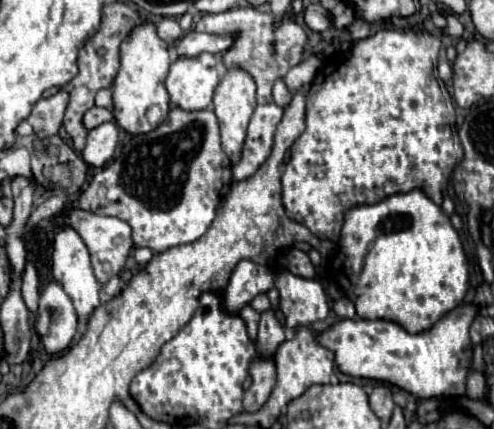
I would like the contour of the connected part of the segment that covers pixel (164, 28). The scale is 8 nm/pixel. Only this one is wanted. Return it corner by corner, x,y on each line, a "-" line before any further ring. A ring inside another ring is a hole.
165,17
157,23
157,33
159,33
159,37
165,39
167,43
173,43
173,41
177,41
177,39
183,35
177,19
165,19

